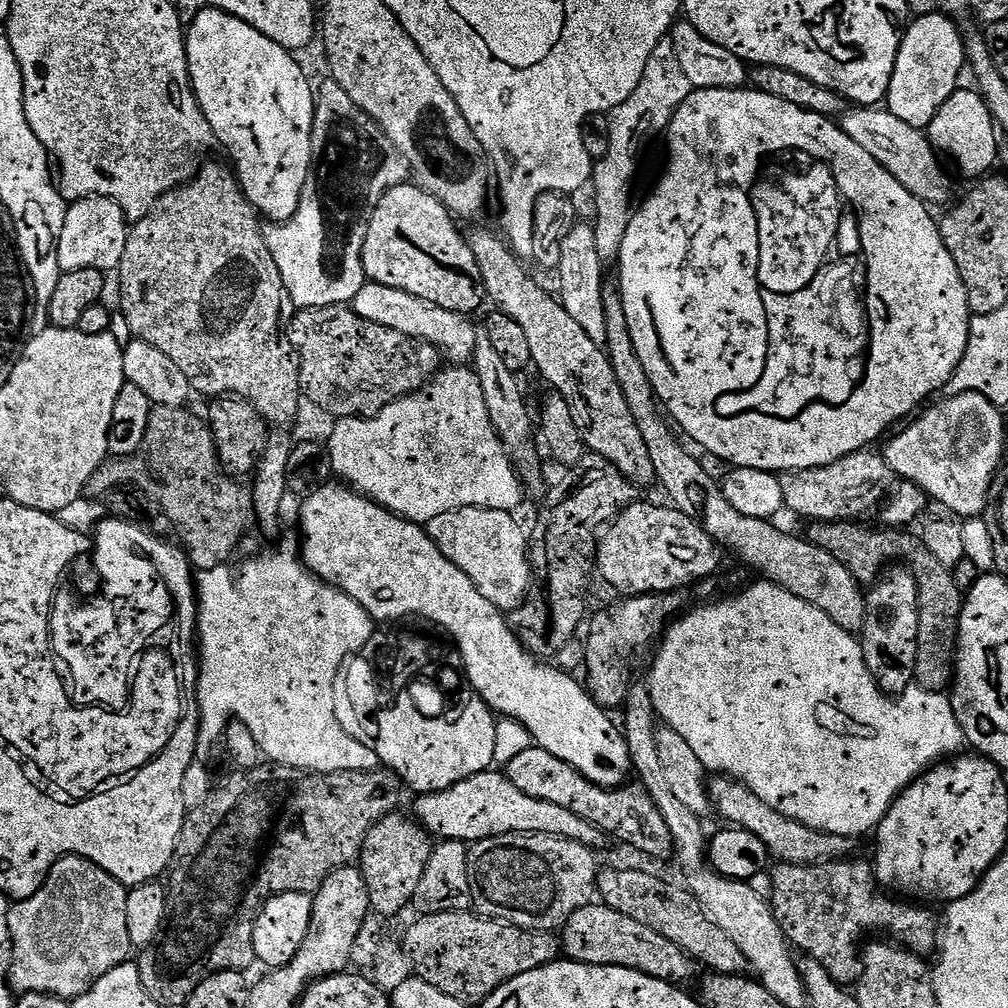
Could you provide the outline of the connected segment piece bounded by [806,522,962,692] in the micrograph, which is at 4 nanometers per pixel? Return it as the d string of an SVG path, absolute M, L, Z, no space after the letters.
M812 522L807 525L806 539L834 554L861 586L879 581L890 562L903 562L911 567L920 591L918 638L921 652L916 659L915 683L931 692L944 692L954 680L962 607L962 594L958 586L954 586L952 570L942 566L911 531L887 526L863 528L862 525L860 522Z

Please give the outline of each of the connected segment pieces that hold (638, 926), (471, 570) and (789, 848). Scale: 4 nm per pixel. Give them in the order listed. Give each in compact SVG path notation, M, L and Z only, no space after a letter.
M602 902L587 904L564 923L562 929L562 952L567 959L577 960L580 964L622 966L669 982L684 982L680 980L690 979L692 967L694 967L692 957L683 952L674 942L670 942L670 938L662 938L662 934L658 934L658 930L650 930L650 926L642 926L642 922L634 922L634 918L626 918L626 914L618 914L618 910L607 908Z
M463 508L462 510L450 510L450 514L438 514L427 524L427 530L430 538L482 590L482 595L490 598L494 606L505 614L511 614L524 603L528 597L528 590L532 587L532 561L530 559L530 536L522 525L516 521L517 517L511 512L502 510L490 510L489 508Z
M727 774L717 775L709 783L708 797L712 799L715 815L718 814L722 819L728 820L724 822L729 825L744 828L758 838L762 838L762 842L766 842L768 847L769 857L777 861L785 864L826 864L830 860L843 860L853 855L853 837L839 836L829 832L815 832L813 828L786 818L778 814L778 810L766 806L766 802L762 802L758 794L754 794L740 781L733 780Z

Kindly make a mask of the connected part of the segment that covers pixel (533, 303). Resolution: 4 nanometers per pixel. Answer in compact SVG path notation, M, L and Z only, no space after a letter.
M476 228L472 236L470 232L467 237L474 258L478 258L487 299L491 303L493 300L503 315L514 318L514 322L522 326L523 347L526 352L528 348L537 370L552 383L551 387L570 402L570 414L574 414L574 423L578 426L578 434L582 434L585 449L618 466L631 484L651 485L656 479L654 462L650 462L646 438L642 438L642 430L638 430L634 414L630 414L630 406L626 406L626 394L622 394L622 386L618 386L607 351L590 340L553 293L551 296L546 289L536 285L520 257L497 236L484 228Z

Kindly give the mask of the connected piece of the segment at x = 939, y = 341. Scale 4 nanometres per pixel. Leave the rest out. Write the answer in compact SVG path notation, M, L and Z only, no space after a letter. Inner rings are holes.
M751 86L698 88L691 92L686 102L682 102L682 106L678 106L678 110L672 115L666 129L667 136L668 165L664 168L664 177L657 182L656 189L645 198L644 205L641 208L639 205L633 211L630 226L626 226L626 238L622 238L622 250L618 261L618 283L622 304L625 306L622 318L625 323L628 322L627 339L634 342L634 350L638 358L642 358L642 366L654 386L657 401L685 437L688 435L694 443L701 444L704 452L714 454L719 460L738 468L753 468L777 474L801 472L807 468L830 466L830 462L838 462L838 458L865 451L869 446L875 445L872 443L895 420L908 415L911 417L927 396L939 393L947 386L954 370L958 370L962 362L962 354L966 354L968 341L970 313L966 286L962 286L962 274L958 274L958 266L954 266L954 258L950 258L950 250L946 250L942 242L937 217L932 217L928 213L931 212L929 205L910 194L910 190L906 190L906 186L902 186L902 182L898 182L894 174L890 174L877 160L870 158L870 154L866 154L866 150L862 150L862 146L858 146L858 142L854 142L850 134L840 129L835 119L794 106L794 102L782 102L782 98L774 98L774 94L760 92ZM784 151L805 152L806 155L813 156L813 161L829 165L841 197L847 203L848 200L852 203L851 211L860 221L861 253L864 268L868 271L868 319L866 308L860 300L841 298L836 304L820 300L820 292L828 292L828 288L837 288L841 294L848 292L847 279L832 280L832 276L828 276L828 284L810 282L805 289L798 290L797 293L784 294L784 300L788 300L788 304L808 304L808 316L812 316L812 320L816 316L816 320L820 320L818 324L812 324L810 318L796 318L796 322L784 322L790 316L790 312L786 314L788 304L772 304L772 293L768 285L764 284L763 276L759 274L760 249L752 242L758 234L758 220L752 220L754 206L748 208L748 203L752 200L744 197L744 188L752 180L752 172L759 172L756 169L756 156L766 154L771 157L775 152ZM824 336L832 340L832 356L836 356L836 380L828 380L828 384L824 384Z

